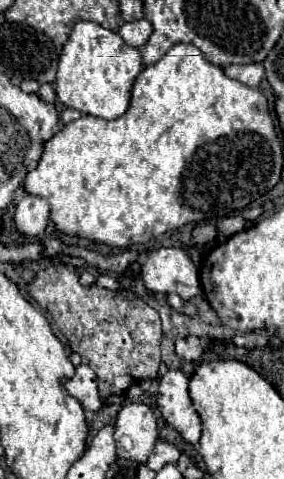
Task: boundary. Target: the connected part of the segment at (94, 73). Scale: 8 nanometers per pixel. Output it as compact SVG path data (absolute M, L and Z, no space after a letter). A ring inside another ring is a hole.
M78 22L72 28L60 54L56 72L56 96L64 106L82 114L114 120L128 110L132 86L140 72L142 56L138 48L124 48L124 40L118 32L106 30L96 22Z

